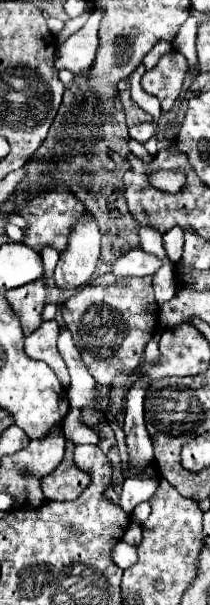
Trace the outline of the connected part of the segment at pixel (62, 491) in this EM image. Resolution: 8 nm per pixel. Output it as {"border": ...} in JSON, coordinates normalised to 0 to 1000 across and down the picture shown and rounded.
{"border":[[[319,729],[310,732],[310,759],[290,762],[290,769],[205,792],[205,815],[233,828],[319,828],[319,825],[357,825],[376,821],[376,815],[414,805],[424,788],[414,782],[376,779],[348,769],[348,732]]]}

